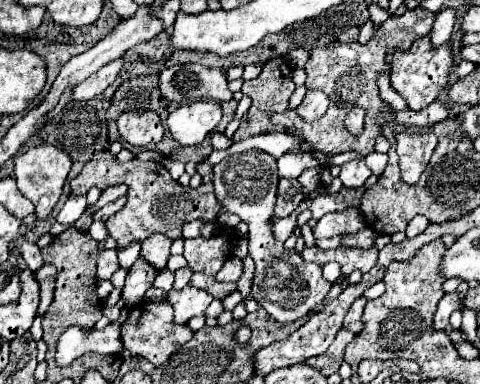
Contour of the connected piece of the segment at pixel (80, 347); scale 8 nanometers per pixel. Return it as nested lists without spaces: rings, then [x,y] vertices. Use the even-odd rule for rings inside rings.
[[[123,307],[120,318],[103,330],[83,330],[81,326],[69,326],[57,340],[55,360],[59,366],[69,366],[75,358],[97,352],[97,354],[121,354],[121,326],[127,320],[130,309]]]

